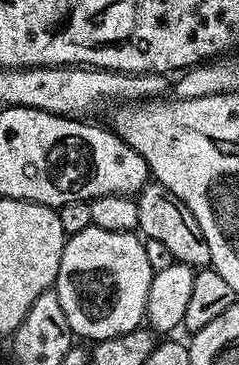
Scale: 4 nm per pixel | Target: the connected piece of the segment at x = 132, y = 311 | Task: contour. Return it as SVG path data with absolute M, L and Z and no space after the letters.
M89 226L84 228L84 232L76 232L67 237L64 244L64 252L60 256L60 268L53 284L53 290L58 293L60 308L64 308L64 316L68 316L68 325L71 335L82 338L90 338L91 343L103 342L112 336L124 336L124 332L132 332L143 325L146 316L146 304L148 302L148 288L152 285L152 276L154 275L152 264L148 264L148 255L144 252L144 241L134 232L108 232L108 228L96 228Z

